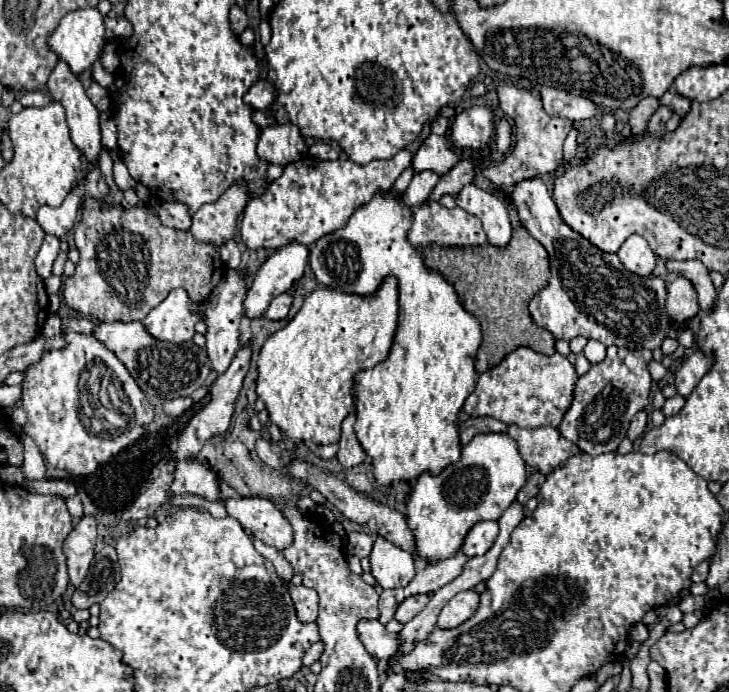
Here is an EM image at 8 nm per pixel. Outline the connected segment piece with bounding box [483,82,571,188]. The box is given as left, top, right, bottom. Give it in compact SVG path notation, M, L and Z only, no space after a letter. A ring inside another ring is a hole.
M503 82L497 86L497 96L499 96L499 108L515 122L513 124L515 144L509 150L509 154L503 156L503 160L489 162L483 168L483 174L495 186L509 188L511 184L517 184L519 180L535 178L539 174L547 174L547 172L557 170L563 164L563 140L571 130L571 120L549 116L543 108L541 98L537 98L529 90L517 88L509 82Z

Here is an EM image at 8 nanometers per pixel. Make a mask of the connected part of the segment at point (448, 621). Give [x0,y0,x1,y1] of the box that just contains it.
[437,590,479,628]

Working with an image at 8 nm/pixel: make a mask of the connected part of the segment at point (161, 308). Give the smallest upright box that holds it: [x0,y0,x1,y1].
[141,288,201,344]

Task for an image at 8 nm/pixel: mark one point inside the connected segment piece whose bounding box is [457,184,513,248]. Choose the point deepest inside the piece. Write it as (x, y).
(495, 217)

